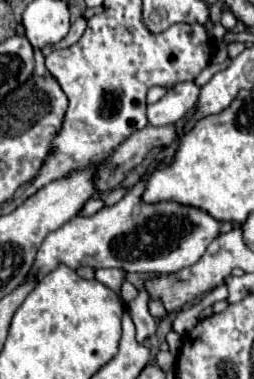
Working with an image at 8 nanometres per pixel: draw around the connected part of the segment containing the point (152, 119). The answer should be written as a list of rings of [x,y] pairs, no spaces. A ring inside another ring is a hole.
[[[181,82],[171,88],[159,102],[147,106],[147,118],[151,126],[165,126],[175,124],[177,120],[185,118],[199,98],[199,86],[195,82]]]

